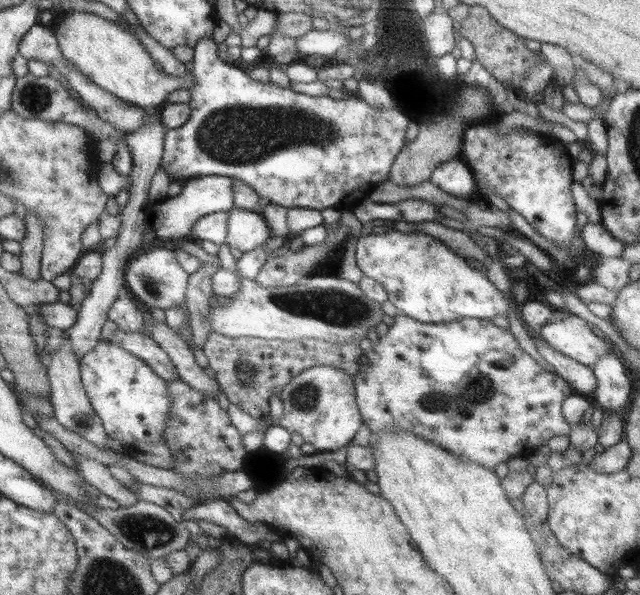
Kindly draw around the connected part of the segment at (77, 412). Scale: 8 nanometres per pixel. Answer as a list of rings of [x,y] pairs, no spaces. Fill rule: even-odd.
[[[67,337],[63,338],[61,346],[59,346],[59,348],[51,354],[50,359],[46,361],[46,369],[51,393],[50,402],[53,408],[53,417],[57,420],[57,423],[60,423],[69,431],[74,431],[81,435],[81,437],[87,439],[87,441],[95,444],[95,446],[108,449],[109,443],[107,443],[107,438],[109,437],[107,437],[101,420],[95,411],[93,411],[85,389],[83,389],[81,385],[79,362],[77,361],[77,356],[73,354],[71,342],[67,340]]]

